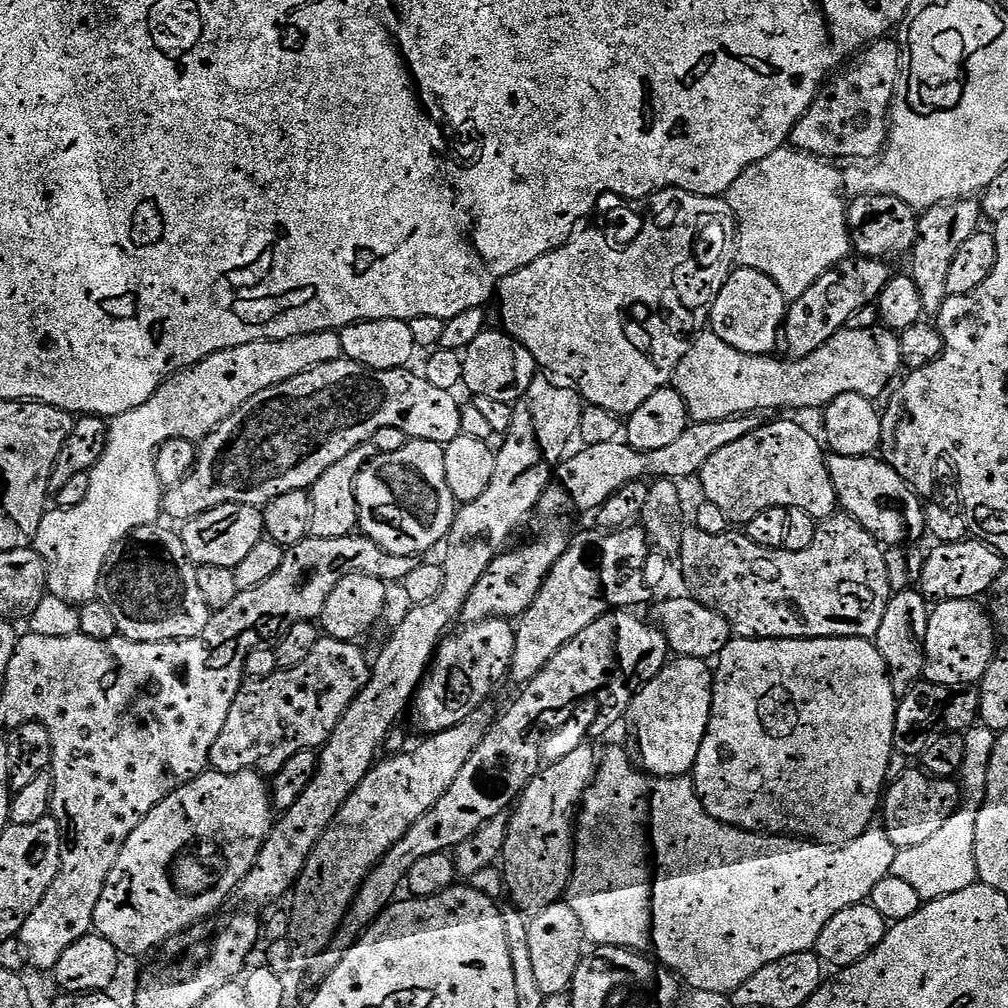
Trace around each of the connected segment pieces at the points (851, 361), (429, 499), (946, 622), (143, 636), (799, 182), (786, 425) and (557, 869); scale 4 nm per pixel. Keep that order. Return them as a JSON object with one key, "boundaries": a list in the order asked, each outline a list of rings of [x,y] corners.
{"boundaries":[[[[845,326],[809,356],[772,359],[776,358],[742,354],[734,346],[726,346],[711,330],[704,330],[689,343],[688,353],[678,362],[674,387],[693,421],[714,422],[731,416],[765,414],[771,408],[823,410],[838,394],[851,392],[877,398],[889,391],[888,383],[897,379],[896,371],[902,368],[899,335],[883,326],[866,330]]],[[[413,439],[404,443],[408,444],[386,453],[385,456],[377,455],[369,460],[356,476],[356,501],[360,511],[359,527],[363,535],[370,537],[379,548],[385,548],[390,554],[420,558],[423,557],[423,552],[430,551],[435,544],[440,546],[447,541],[448,532],[456,517],[458,501],[450,490],[446,478],[445,445]]],[[[976,600],[939,601],[928,615],[926,642],[924,643],[923,679],[927,683],[941,684],[955,690],[963,689],[965,686],[979,685],[997,651],[998,633],[994,627],[993,617],[989,613],[988,616],[984,613],[984,608],[980,605],[980,602]]],[[[160,527],[141,528],[117,544],[100,575],[98,600],[109,608],[117,633],[143,644],[201,636],[214,615],[198,586],[198,572],[189,561],[183,539]]],[[[785,146],[747,168],[726,193],[727,207],[736,227],[734,256],[736,252],[739,267],[766,274],[766,278],[776,283],[777,293],[788,302],[802,298],[826,270],[849,259],[854,248],[848,227],[848,204],[844,200],[844,176],[840,172],[832,176],[828,168],[831,168],[829,161]]],[[[776,420],[773,424],[761,423],[760,427],[746,434],[746,438],[738,438],[738,442],[722,446],[718,454],[711,456],[700,467],[698,481],[704,487],[703,499],[718,506],[718,510],[726,513],[733,525],[745,526],[757,514],[772,507],[806,510],[816,521],[823,522],[828,517],[837,515],[838,501],[822,444],[821,448],[819,442],[802,425],[795,424],[792,420]]],[[[592,747],[574,748],[535,773],[515,803],[505,836],[502,873],[507,895],[512,895],[513,902],[527,914],[535,914],[557,903],[568,891],[574,859],[576,811],[595,779],[597,767],[598,754],[596,756]]]]}

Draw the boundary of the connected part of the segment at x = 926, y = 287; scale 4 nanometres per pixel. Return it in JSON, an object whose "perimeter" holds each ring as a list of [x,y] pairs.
{"perimeter":[[[976,198],[949,200],[943,204],[935,204],[932,208],[923,209],[917,222],[917,240],[914,242],[910,258],[912,281],[918,286],[918,294],[925,305],[939,306],[944,303],[944,279],[950,274],[950,262],[954,262],[954,254],[962,250],[962,242],[970,238],[981,227],[982,213],[980,202]]]}

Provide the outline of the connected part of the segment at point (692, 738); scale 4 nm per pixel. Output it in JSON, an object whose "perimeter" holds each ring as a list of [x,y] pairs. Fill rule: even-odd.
{"perimeter":[[[676,656],[632,697],[626,720],[640,751],[639,763],[651,775],[688,776],[691,773],[710,722],[713,679],[709,661]]]}

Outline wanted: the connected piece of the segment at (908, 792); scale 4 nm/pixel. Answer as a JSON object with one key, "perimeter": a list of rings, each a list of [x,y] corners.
{"perimeter":[[[917,768],[902,773],[896,781],[893,779],[887,785],[882,801],[882,827],[898,850],[926,842],[937,830],[942,830],[945,822],[961,806],[961,785],[955,779],[934,776]]]}

